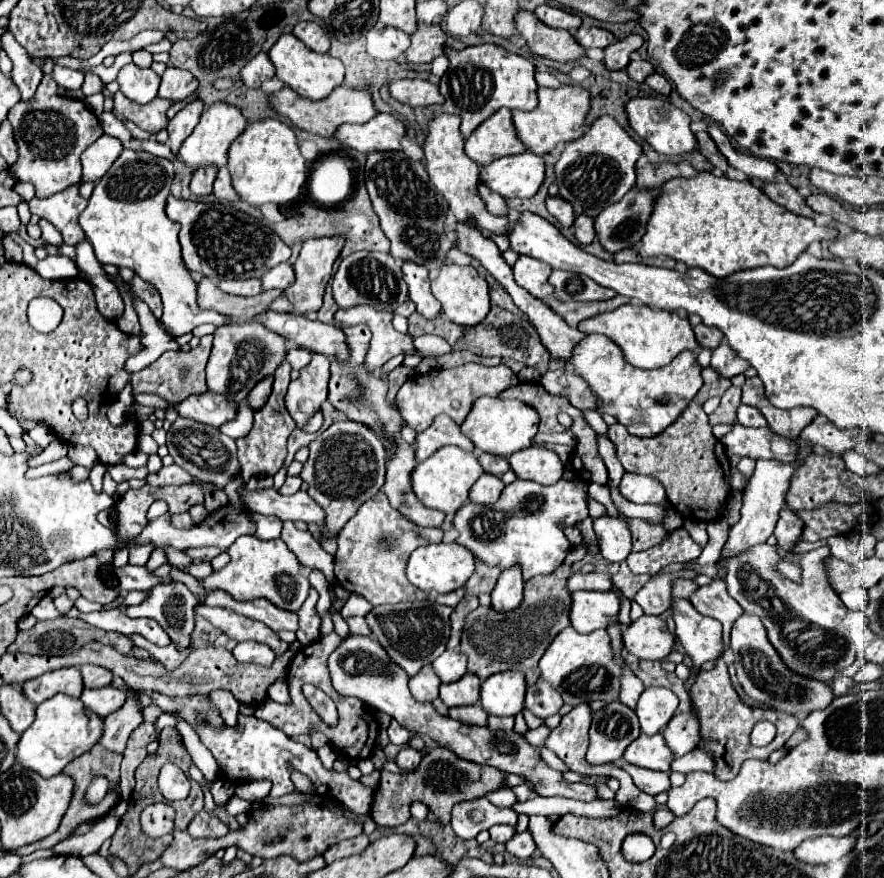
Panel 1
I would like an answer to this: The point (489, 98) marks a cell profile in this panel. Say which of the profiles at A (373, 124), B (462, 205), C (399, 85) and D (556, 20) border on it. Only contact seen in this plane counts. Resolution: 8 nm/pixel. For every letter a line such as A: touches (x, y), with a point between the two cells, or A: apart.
A: apart
B: touches (460, 121)
C: touches (441, 95)
D: apart

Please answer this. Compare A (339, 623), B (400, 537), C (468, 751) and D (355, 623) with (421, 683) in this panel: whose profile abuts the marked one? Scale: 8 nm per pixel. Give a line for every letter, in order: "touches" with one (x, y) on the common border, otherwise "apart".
A: apart
B: apart
C: touches (412, 695)
D: apart

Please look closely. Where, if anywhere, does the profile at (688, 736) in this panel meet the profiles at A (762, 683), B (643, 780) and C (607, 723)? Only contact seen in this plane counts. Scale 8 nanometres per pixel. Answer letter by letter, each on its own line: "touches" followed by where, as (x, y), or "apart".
A: apart
B: apart
C: apart

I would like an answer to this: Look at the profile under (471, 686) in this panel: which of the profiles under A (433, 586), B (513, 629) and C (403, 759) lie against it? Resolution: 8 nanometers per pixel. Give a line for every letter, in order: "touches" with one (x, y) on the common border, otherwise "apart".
A: apart
B: touches (475, 675)
C: apart

